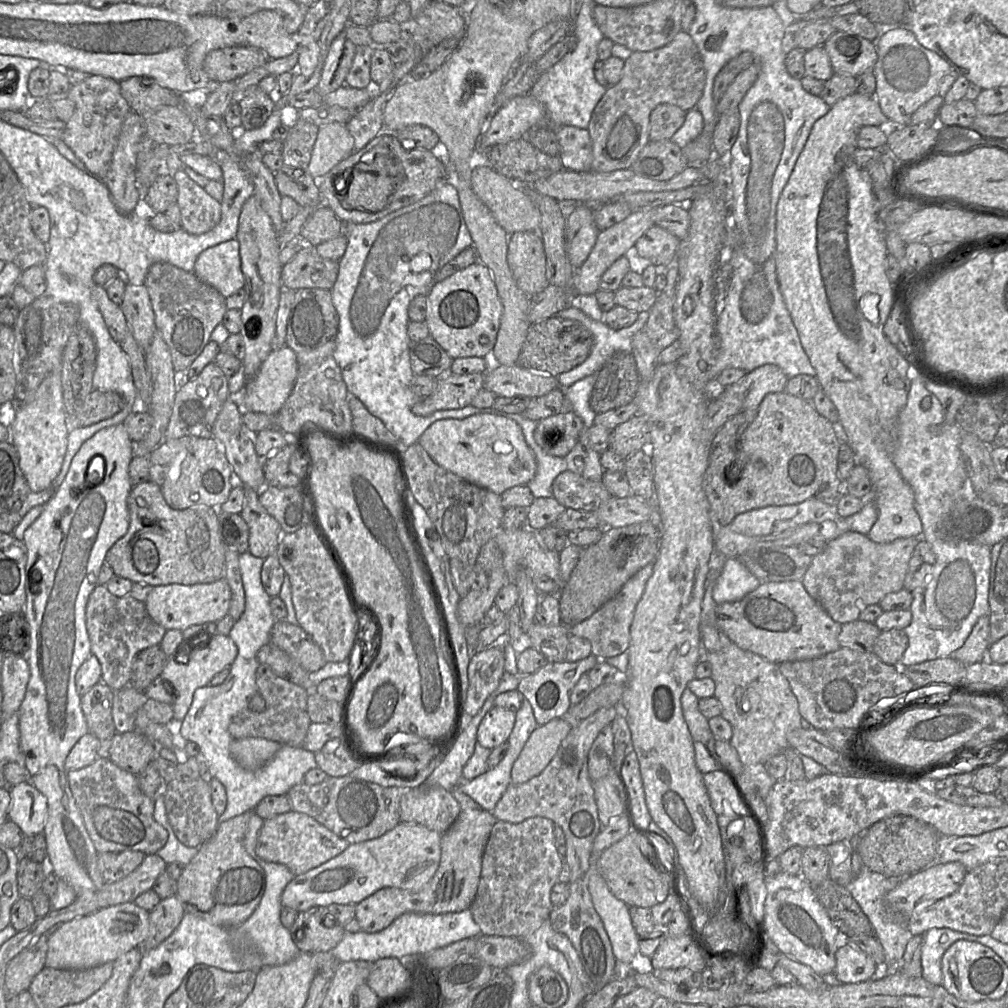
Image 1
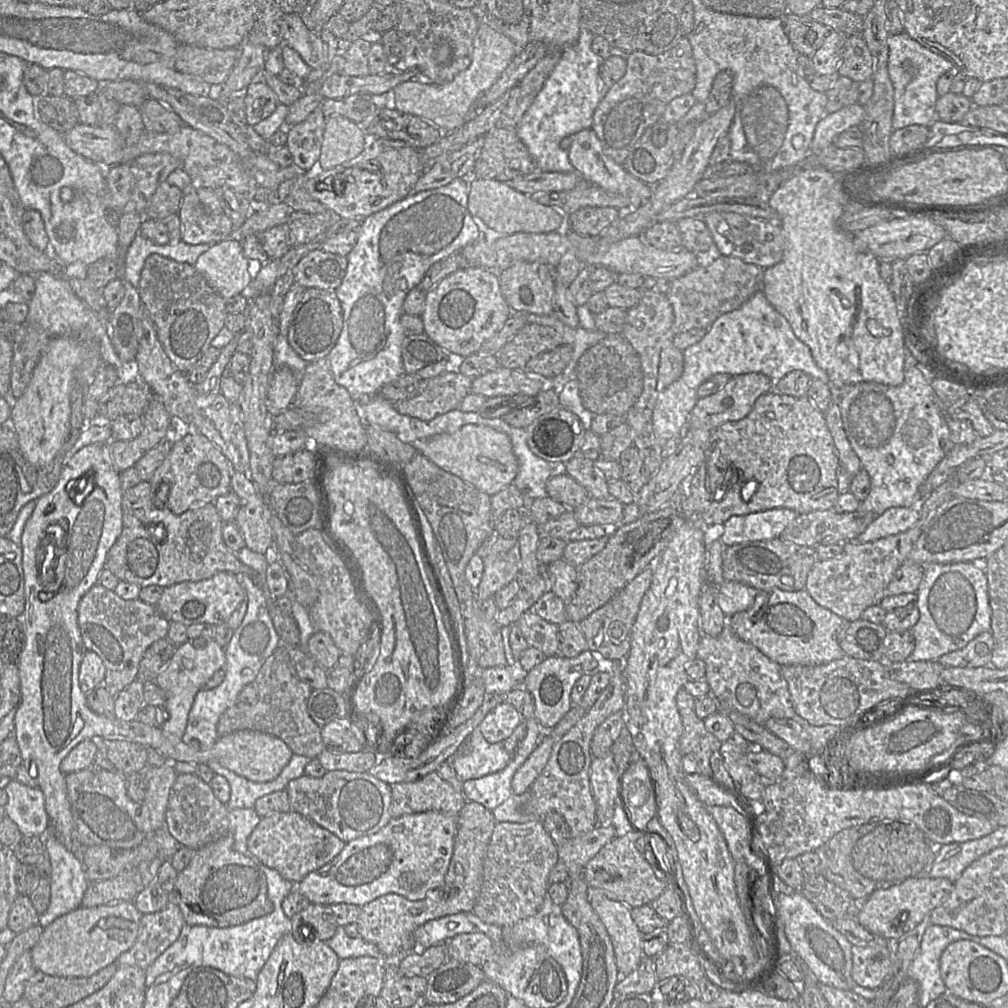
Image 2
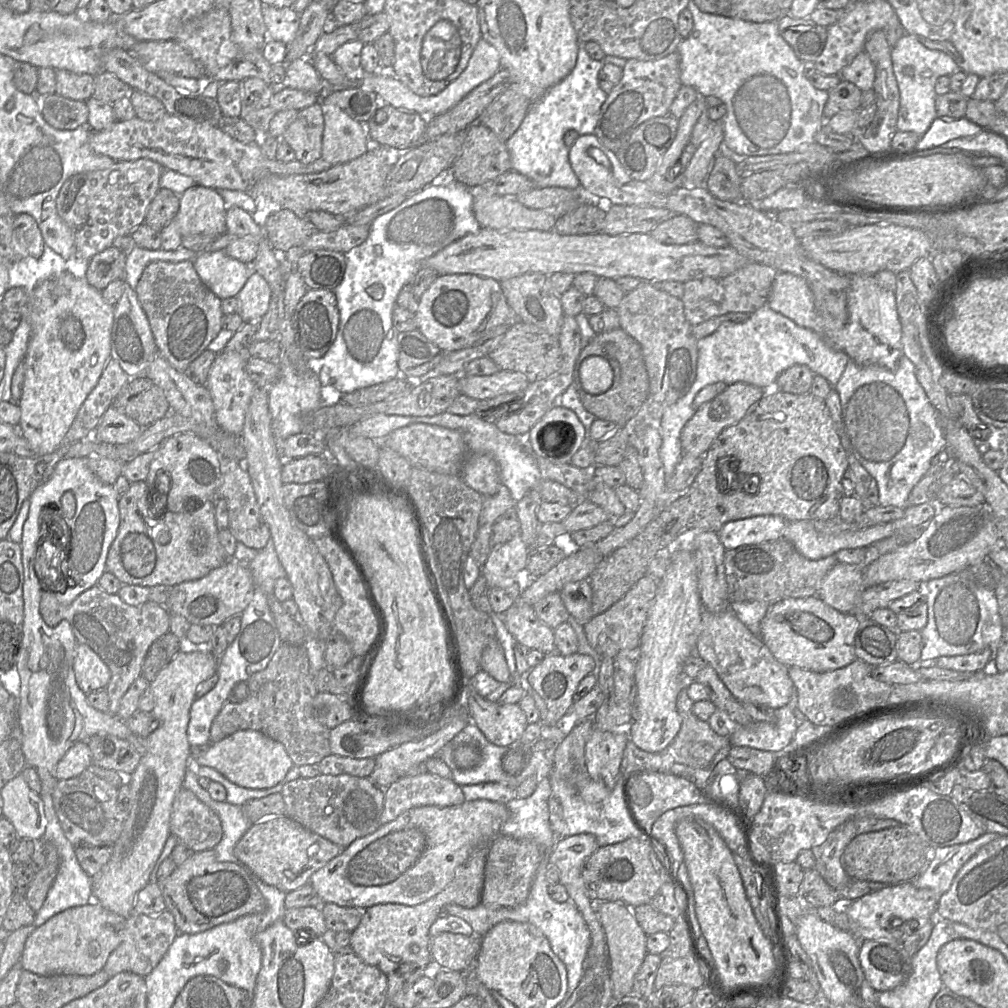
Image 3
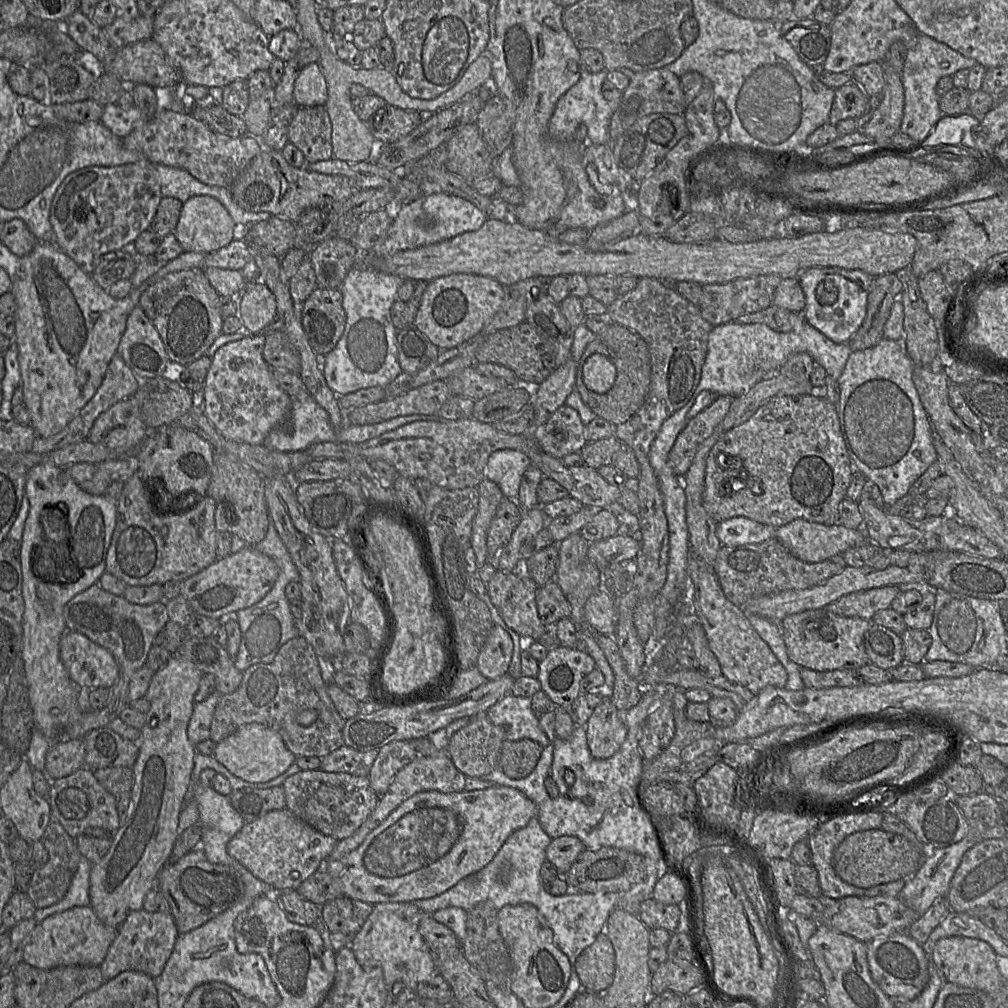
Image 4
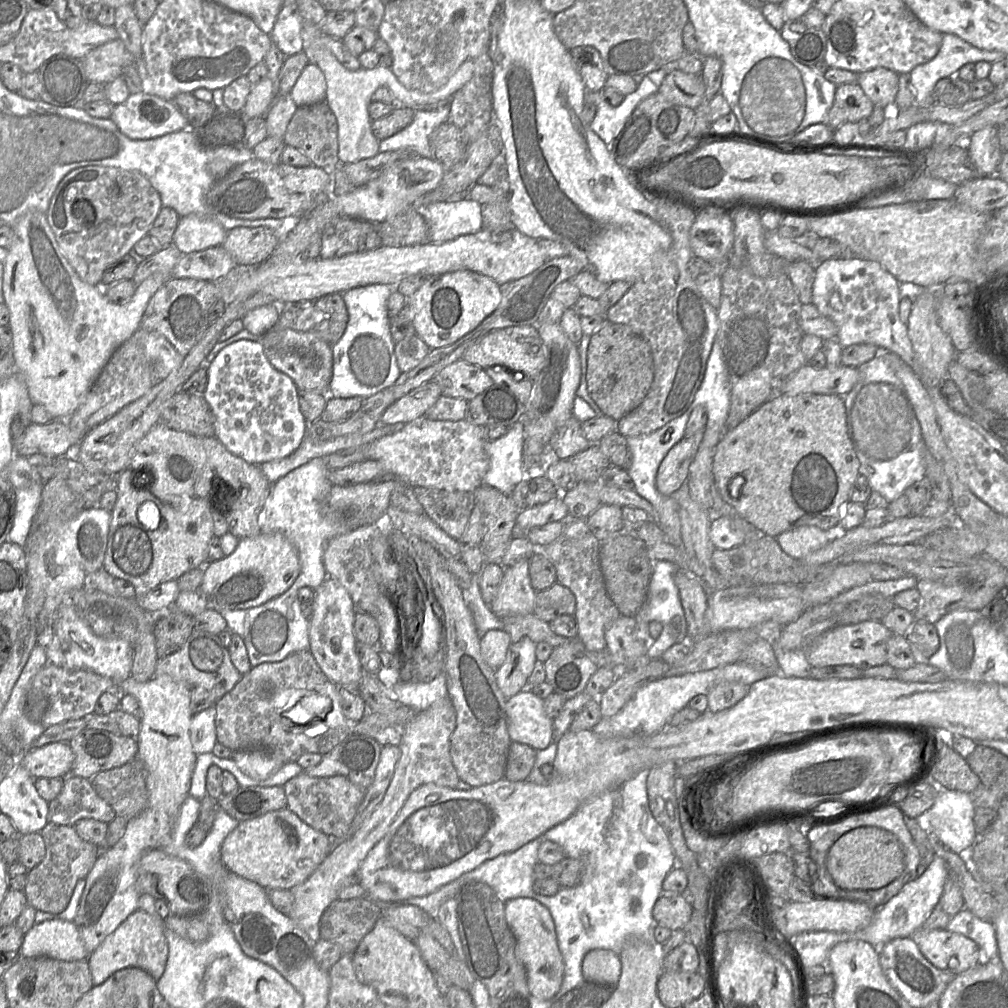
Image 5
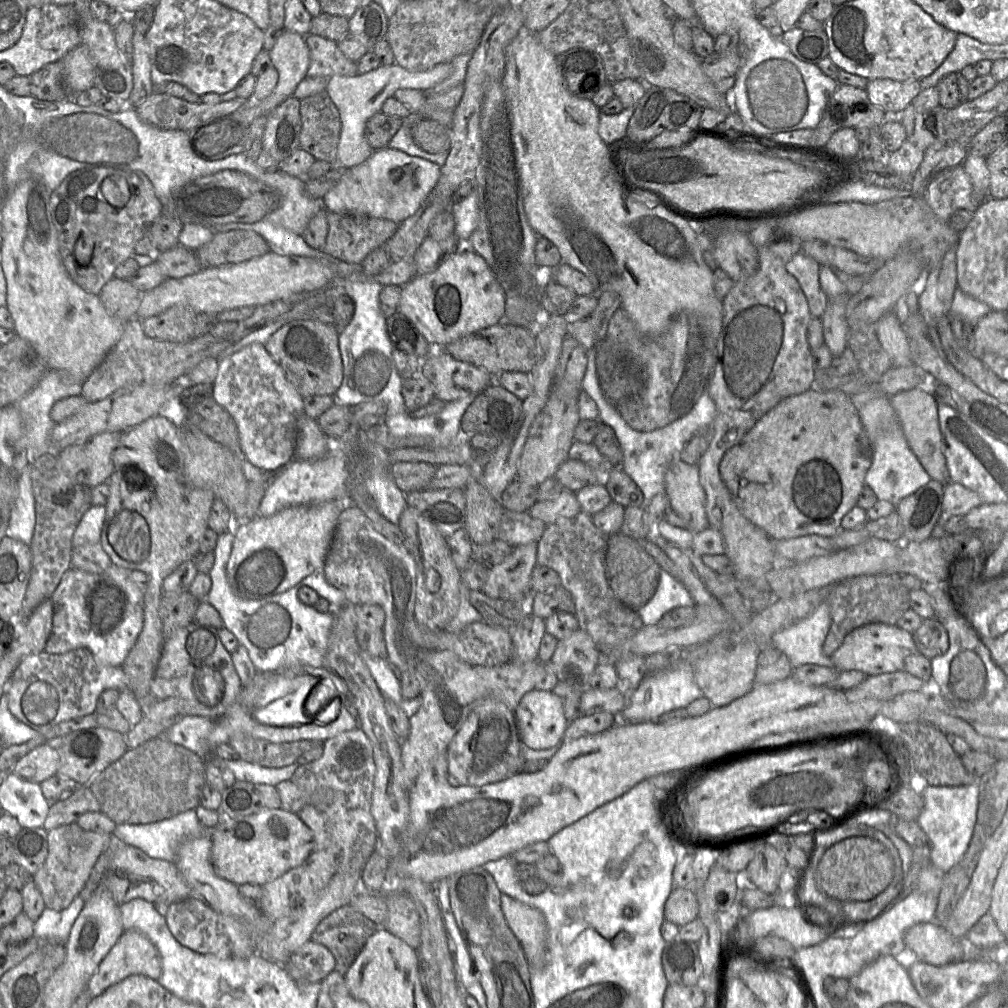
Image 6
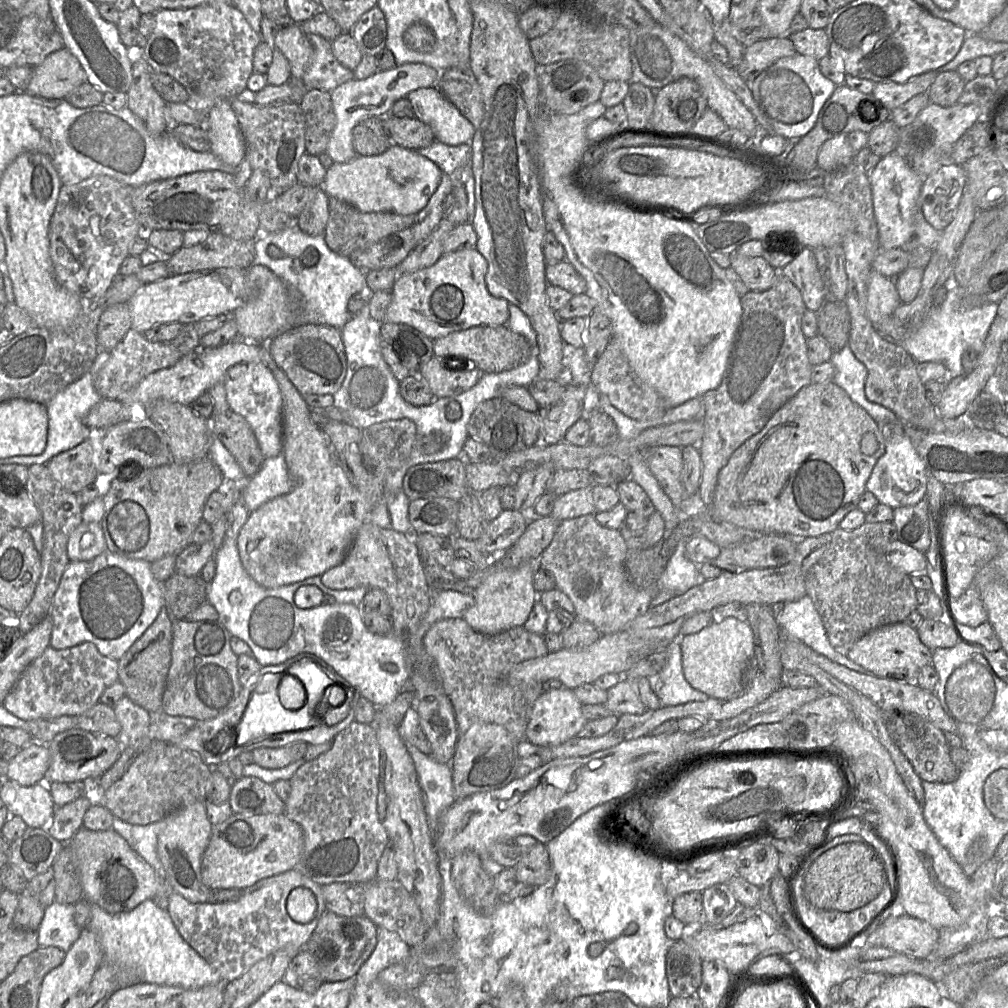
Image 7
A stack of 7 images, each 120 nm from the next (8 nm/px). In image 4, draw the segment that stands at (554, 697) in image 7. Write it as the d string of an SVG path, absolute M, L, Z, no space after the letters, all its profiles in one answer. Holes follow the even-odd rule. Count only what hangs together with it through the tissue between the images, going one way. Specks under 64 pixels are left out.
M508 694L486 710L490 721L500 727L505 740L531 739L543 747L550 741L539 725L531 707L531 699Z

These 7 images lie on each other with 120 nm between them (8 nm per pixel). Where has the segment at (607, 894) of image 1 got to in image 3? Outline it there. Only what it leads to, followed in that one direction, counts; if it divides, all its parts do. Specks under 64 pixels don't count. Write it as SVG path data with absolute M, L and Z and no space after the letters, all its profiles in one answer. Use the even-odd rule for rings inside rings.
M622 902L596 903L599 922L604 930L609 950L609 968L613 998L632 994L634 977L647 954L647 935L638 924L632 909Z

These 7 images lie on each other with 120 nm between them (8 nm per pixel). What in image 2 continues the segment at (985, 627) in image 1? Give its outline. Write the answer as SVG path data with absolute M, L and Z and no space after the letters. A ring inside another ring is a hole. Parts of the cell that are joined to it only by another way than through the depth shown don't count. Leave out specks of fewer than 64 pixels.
M990 631L982 632L964 648L947 653L937 661L943 667L977 668L991 666L995 639Z

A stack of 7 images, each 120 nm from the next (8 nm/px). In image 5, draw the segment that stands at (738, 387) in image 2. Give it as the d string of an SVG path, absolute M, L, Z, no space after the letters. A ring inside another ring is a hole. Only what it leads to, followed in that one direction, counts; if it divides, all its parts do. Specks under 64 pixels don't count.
M704 430L684 437L673 446L662 460L656 477L656 488L664 496L673 496L689 475L689 468L698 451Z

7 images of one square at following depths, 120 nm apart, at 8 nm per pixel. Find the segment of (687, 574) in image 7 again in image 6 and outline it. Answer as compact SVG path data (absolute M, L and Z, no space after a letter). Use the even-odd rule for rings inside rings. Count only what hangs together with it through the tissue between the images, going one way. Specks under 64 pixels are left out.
M661 569L658 588L653 598L638 613L643 626L652 626L657 625L666 613L686 606L695 606L688 590L680 580Z

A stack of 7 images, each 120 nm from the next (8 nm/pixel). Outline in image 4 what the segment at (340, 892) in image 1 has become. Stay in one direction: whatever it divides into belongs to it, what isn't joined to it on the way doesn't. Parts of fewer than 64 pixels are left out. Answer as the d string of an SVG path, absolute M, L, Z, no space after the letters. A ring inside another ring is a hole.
M507 786L459 793L422 791L401 803L358 848L340 860L325 861L319 870L325 870L339 884L343 896L372 905L429 899L487 866L506 839L535 816L535 803L521 791Z

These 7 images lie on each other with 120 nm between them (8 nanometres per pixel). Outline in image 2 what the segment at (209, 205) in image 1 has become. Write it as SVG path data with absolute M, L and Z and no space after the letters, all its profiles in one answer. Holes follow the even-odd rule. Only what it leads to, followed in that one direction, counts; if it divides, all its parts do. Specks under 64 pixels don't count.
M196 184L183 191L178 216L182 226L182 241L190 245L218 243L230 238L232 220L224 213L208 213L201 204Z

